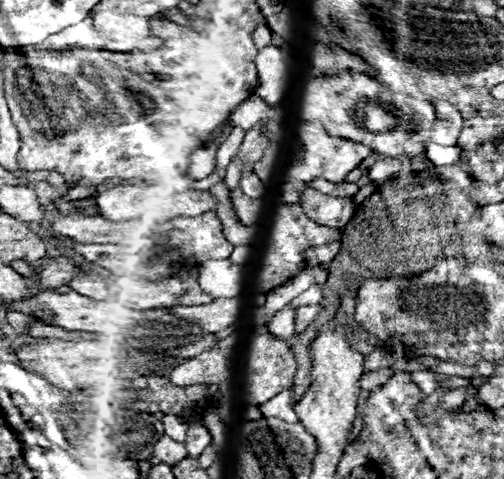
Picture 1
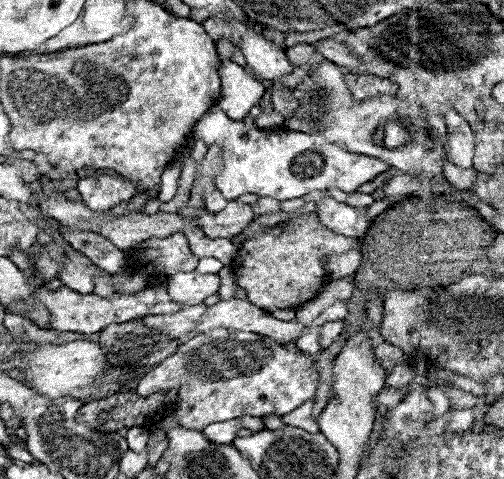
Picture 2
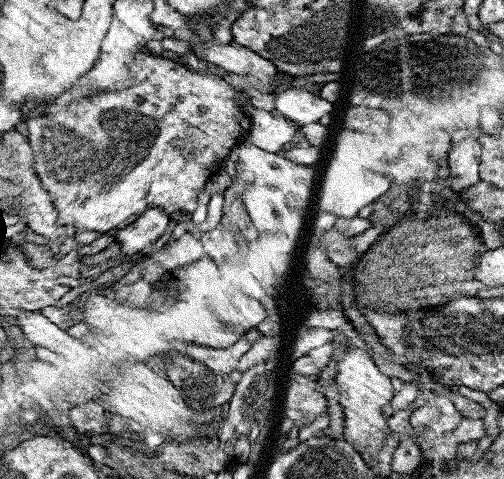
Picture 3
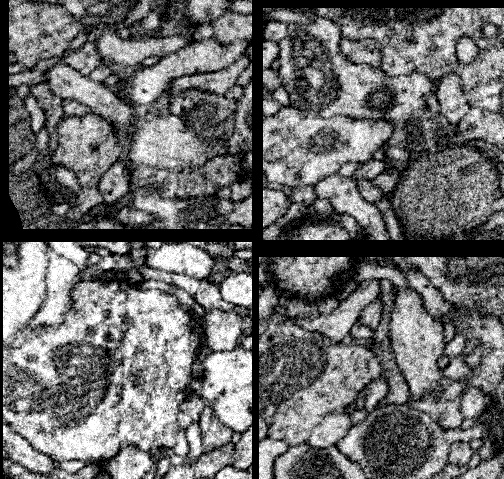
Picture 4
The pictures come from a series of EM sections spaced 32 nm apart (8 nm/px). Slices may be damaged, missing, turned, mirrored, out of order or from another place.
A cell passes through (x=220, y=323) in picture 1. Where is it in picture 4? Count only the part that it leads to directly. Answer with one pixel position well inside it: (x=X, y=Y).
(x=218, y=82)

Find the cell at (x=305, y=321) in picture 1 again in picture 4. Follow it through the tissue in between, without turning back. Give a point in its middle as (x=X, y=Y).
(x=371, y=316)

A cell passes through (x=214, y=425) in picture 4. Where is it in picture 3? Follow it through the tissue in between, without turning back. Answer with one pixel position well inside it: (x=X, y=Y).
(x=234, y=212)

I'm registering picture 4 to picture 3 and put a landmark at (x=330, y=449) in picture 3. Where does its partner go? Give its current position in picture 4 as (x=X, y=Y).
(x=396, y=416)

